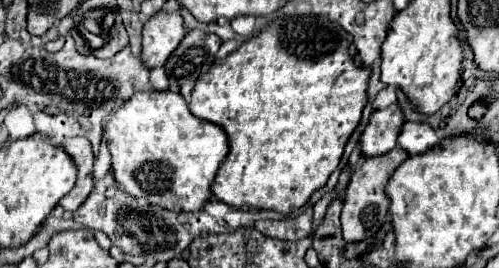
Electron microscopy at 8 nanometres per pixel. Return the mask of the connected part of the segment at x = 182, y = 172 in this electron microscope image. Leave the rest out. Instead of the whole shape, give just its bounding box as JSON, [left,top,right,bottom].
[105,90,229,210]

